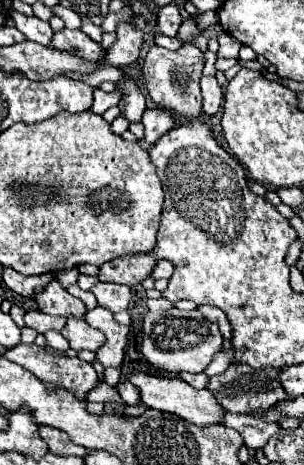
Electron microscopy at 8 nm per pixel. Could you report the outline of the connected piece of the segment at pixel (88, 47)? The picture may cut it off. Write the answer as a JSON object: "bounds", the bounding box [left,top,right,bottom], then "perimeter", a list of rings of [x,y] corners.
{"bounds":[50,29,106,63],"perimeter":[[[62,29],[62,31],[54,33],[50,47],[58,49],[58,51],[74,53],[88,63],[100,63],[104,53],[106,53],[106,49],[100,43],[92,41],[86,33],[70,31],[70,29]]]}

